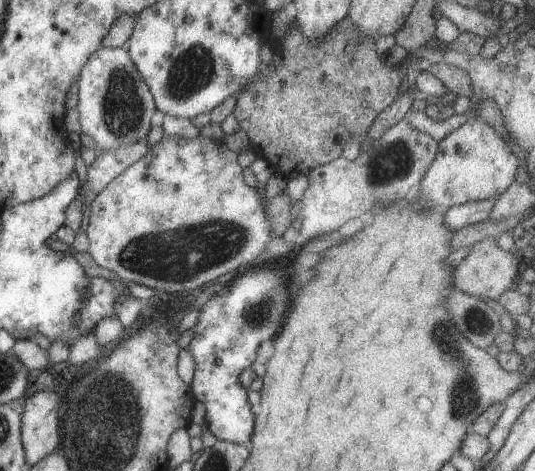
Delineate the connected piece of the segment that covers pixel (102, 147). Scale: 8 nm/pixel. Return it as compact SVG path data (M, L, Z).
M100 47L91 54L77 80L79 124L81 132L97 143L96 152L115 149L146 138L151 129L155 100L132 62L126 47Z

